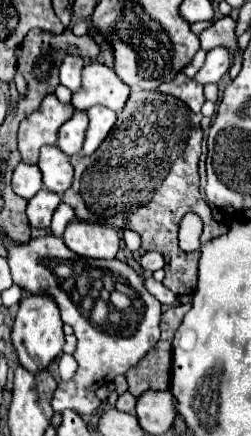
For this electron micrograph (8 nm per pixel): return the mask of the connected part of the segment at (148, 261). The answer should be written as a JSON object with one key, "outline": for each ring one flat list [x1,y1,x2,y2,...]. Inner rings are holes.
{"outline":[[146,252,140,260,140,266,148,272,156,272,164,266,164,256,160,252]]}

